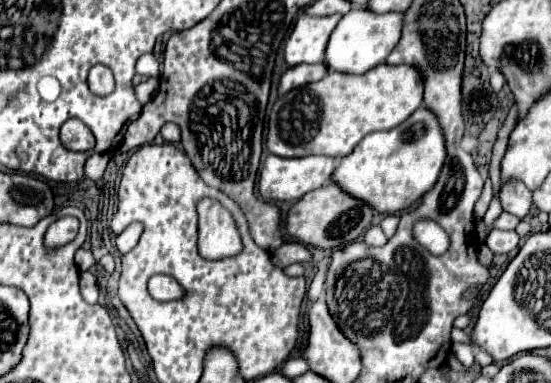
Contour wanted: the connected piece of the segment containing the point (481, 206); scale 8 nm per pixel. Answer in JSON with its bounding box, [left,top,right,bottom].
[475,177,493,218]

